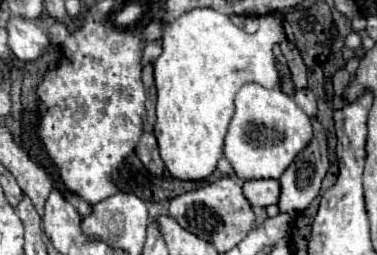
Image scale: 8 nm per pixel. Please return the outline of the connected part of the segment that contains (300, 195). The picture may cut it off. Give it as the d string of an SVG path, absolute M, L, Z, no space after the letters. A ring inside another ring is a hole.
M313 119L313 139L307 145L305 151L301 151L295 161L287 167L287 171L279 177L281 183L281 197L279 197L279 209L289 213L291 217L299 215L317 195L321 189L321 181L329 169L329 159L327 159L327 139L325 139L325 129L317 119Z

